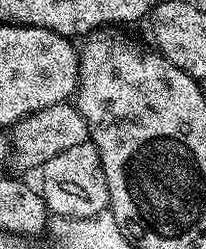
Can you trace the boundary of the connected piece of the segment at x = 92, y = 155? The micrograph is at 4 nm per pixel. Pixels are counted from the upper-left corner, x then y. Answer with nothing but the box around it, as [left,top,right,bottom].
[42,140,108,219]

